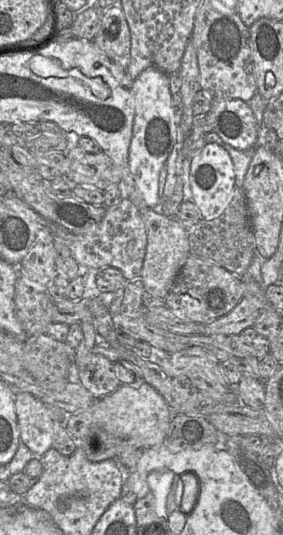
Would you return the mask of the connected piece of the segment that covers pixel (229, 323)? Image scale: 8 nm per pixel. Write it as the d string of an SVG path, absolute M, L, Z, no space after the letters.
M246 297L228 314L204 325L205 335L239 335L244 329L253 327L262 309Z

